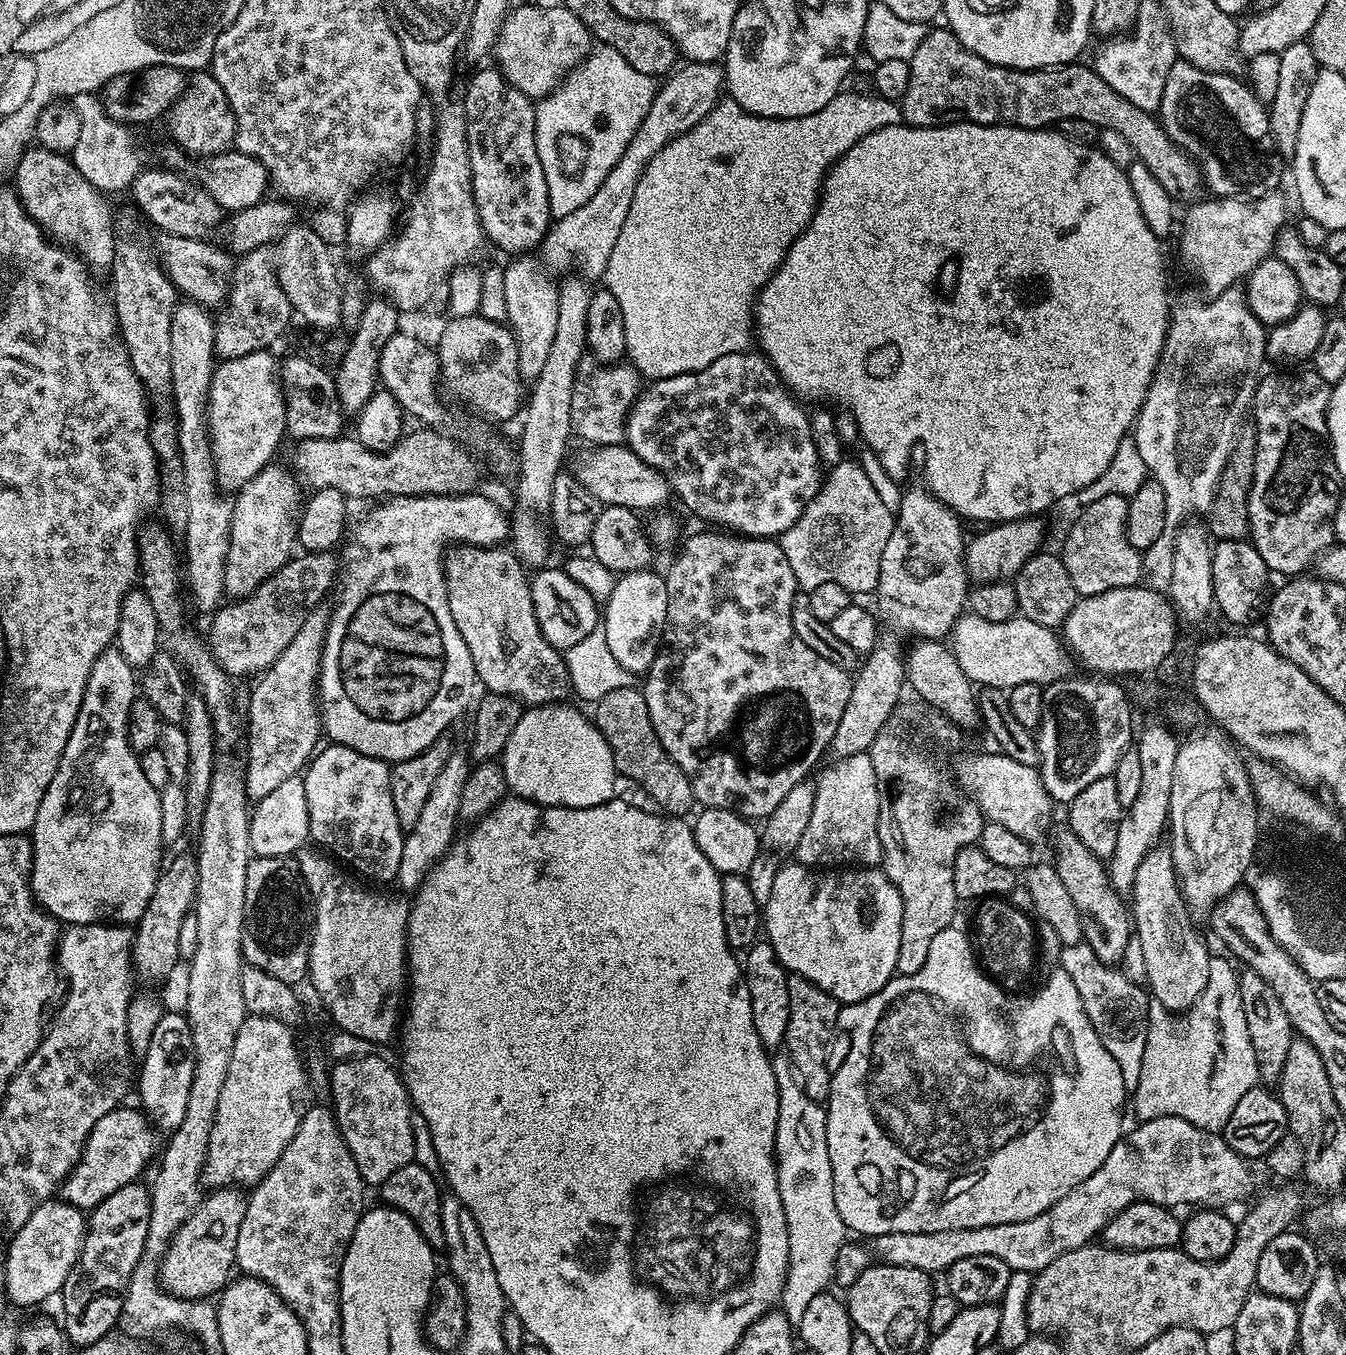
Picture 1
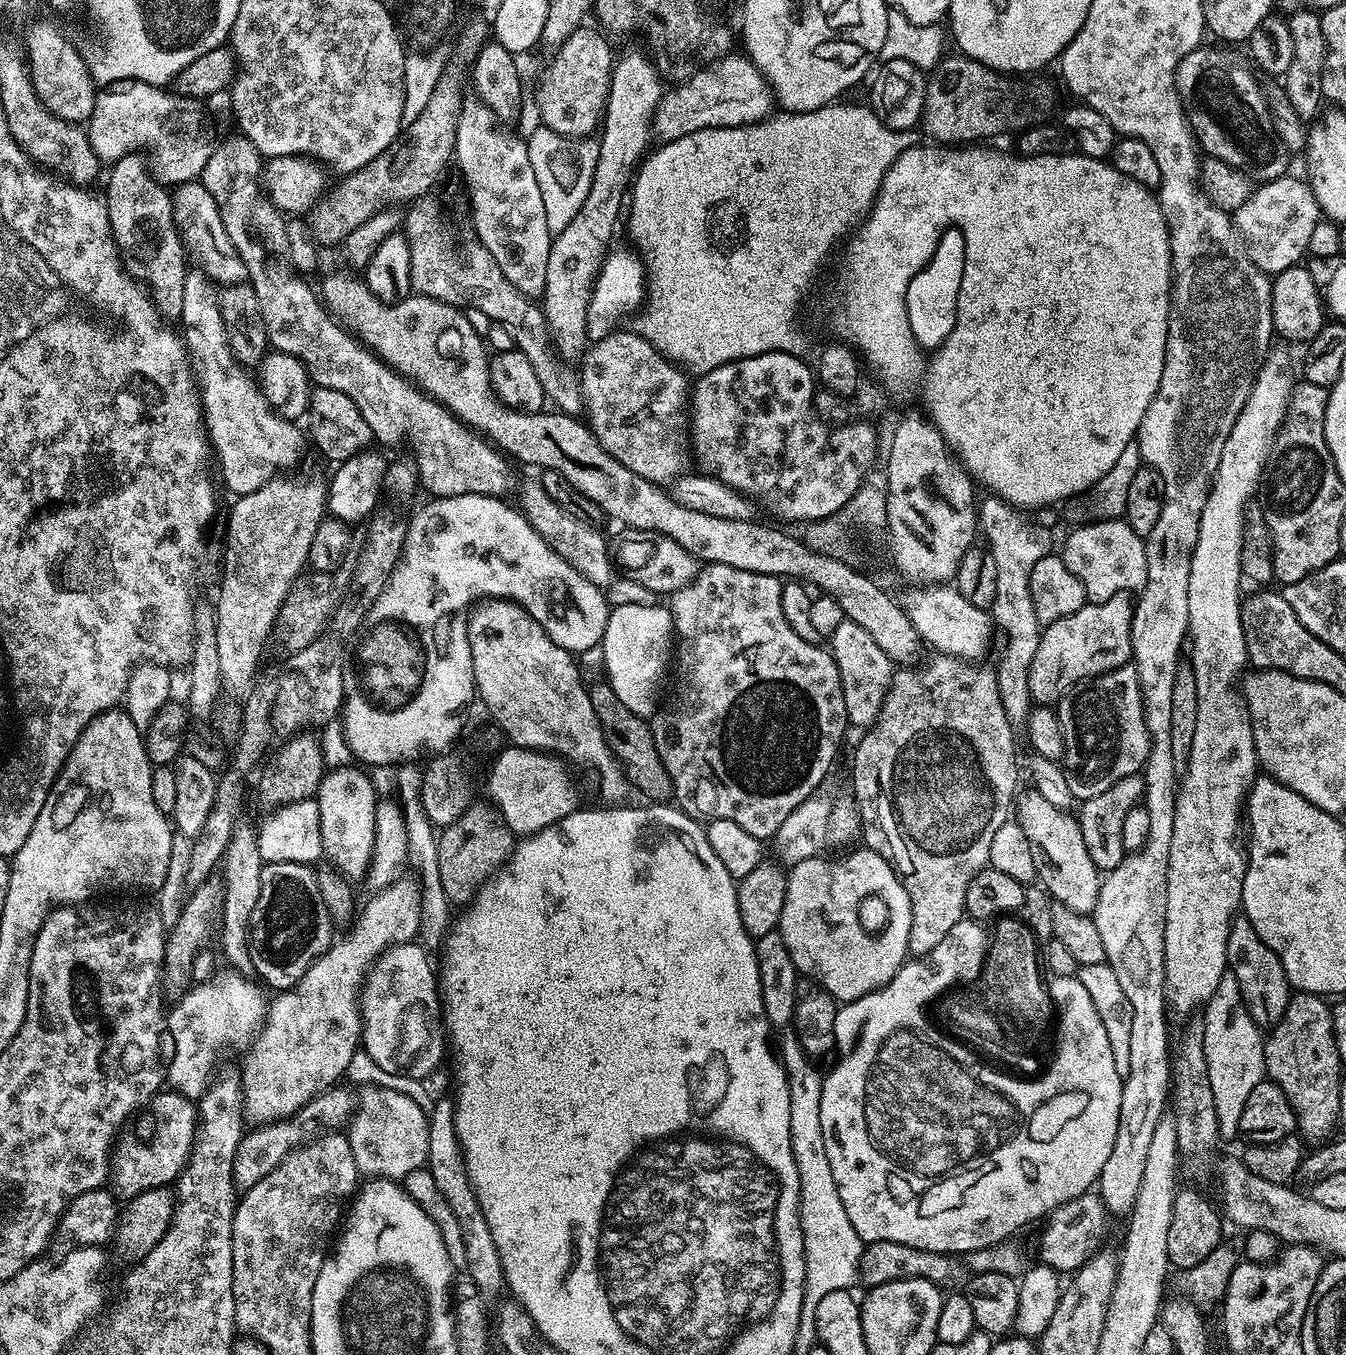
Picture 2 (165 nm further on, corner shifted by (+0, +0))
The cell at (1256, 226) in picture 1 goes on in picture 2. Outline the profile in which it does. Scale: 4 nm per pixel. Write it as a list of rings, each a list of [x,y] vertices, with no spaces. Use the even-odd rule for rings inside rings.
[[[1292,174],[1263,181],[1234,213],[1236,231],[1247,247],[1248,257],[1269,274],[1297,267],[1308,256],[1311,234],[1321,219],[1322,213],[1312,193],[1311,183],[1304,181],[1303,184]]]

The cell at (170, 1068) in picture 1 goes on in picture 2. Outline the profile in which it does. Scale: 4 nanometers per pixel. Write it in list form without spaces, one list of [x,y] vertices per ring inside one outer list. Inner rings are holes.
[[[228,971],[232,972],[220,972],[217,976],[210,977],[205,984],[193,983],[188,991],[177,999],[180,1001],[173,1008],[171,1005],[166,1016],[166,1032],[170,1040],[172,1036],[173,1048],[172,1061],[169,1064],[167,1061],[166,1064],[166,1080],[171,1091],[181,1092],[193,1102],[199,1101],[200,1097],[206,1094],[209,1085],[212,1084],[214,1080],[212,1071],[216,1068],[216,1060],[230,1055],[231,1052],[241,1051],[243,1053],[250,1049],[268,1015],[270,1000],[269,997],[264,997],[265,989],[255,979],[247,980],[242,974],[243,971]]]

